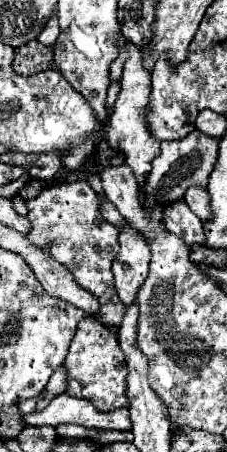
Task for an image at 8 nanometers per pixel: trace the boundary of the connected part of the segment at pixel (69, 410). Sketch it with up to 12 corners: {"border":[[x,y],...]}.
{"border":[[57,395],[25,425],[75,423],[129,431],[125,407],[101,413],[85,399]]}

